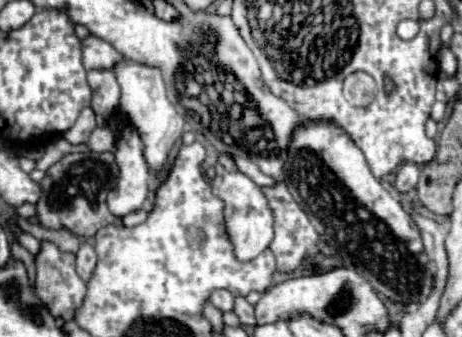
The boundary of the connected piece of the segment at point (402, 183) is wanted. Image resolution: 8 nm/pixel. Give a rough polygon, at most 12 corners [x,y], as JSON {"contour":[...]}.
{"contour":[[415,164],[397,170],[393,188],[403,194],[415,188],[421,170]]}

